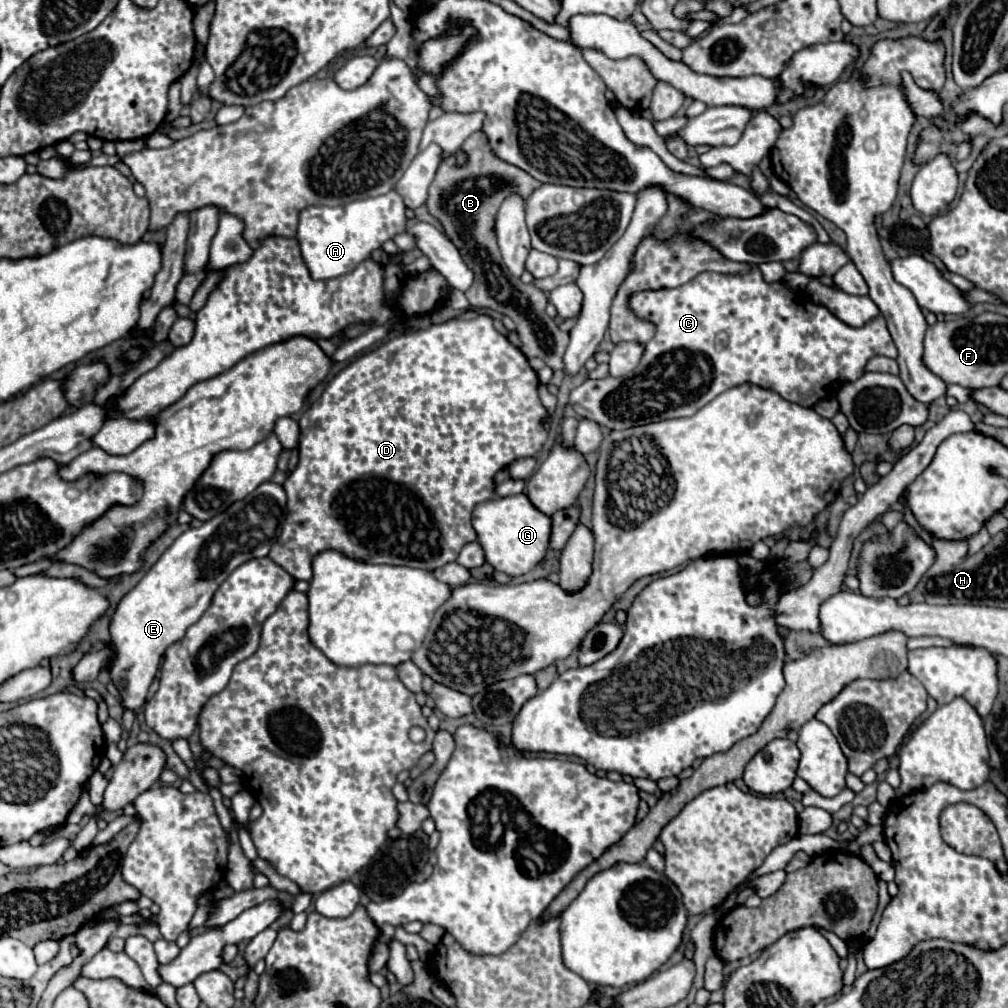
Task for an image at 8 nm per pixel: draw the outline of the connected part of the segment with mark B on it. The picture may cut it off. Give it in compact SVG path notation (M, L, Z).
M481 130L473 132L461 148L469 152L469 164L465 168L457 168L453 158L441 164L433 184L429 186L427 208L441 222L447 238L461 250L461 256L475 272L475 284L473 288L469 288L469 292L465 292L465 296L473 308L489 308L493 312L509 316L517 326L517 334L523 342L521 352L527 358L537 356L549 368L563 370L563 354L569 344L569 334L561 332L557 322L545 314L547 294L533 284L523 284L505 268L493 232L495 214L501 206L501 200L509 192L521 192L521 196L527 198L529 192L541 186L541 182L533 180L533 176L529 176L525 170L497 158L489 146L485 132Z

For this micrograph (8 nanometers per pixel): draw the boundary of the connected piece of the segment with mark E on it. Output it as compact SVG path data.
M263 482L259 484L251 494L247 494L243 500L233 502L225 512L213 516L211 520L203 522L199 528L189 528L183 532L157 560L157 564L141 578L141 582L119 602L117 612L111 618L111 648L117 652L117 660L113 660L113 668L109 668L109 676L117 690L123 696L123 702L127 708L137 710L145 704L147 690L151 686L153 676L157 674L159 662L163 658L163 652L167 646L175 644L185 636L187 628L195 624L201 614L209 608L213 594L221 586L221 582L243 562L253 558L263 558L269 554L271 546L275 544L287 510L287 494L281 484L275 482Z

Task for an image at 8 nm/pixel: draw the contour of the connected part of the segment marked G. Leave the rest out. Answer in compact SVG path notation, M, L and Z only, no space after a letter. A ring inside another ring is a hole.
M525 494L493 498L477 504L473 510L473 528L477 530L479 544L485 550L487 562L509 576L521 576L533 570L549 550L551 518L537 510Z

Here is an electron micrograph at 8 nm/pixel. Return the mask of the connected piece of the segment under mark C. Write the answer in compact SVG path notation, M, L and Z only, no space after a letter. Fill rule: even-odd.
M757 266L749 268L745 274L701 272L679 288L639 292L633 296L631 308L637 312L637 316L653 322L657 332L655 338L645 344L645 356L641 358L641 364L635 368L629 382L617 382L613 376L601 380L587 378L569 394L569 404L579 416L595 420L609 430L627 430L667 418L693 416L715 396L743 382L769 388L789 402L813 406L813 384L817 404L819 400L829 398L829 394L835 396L843 384L861 378L869 358L897 358L897 348L883 316L877 316L861 328L847 326L825 306L815 304L809 298L805 300L803 296L799 302L799 294L787 288L783 282L765 282Z

